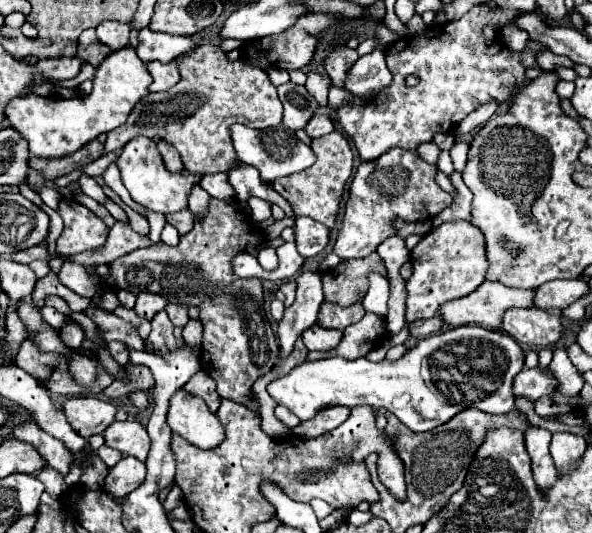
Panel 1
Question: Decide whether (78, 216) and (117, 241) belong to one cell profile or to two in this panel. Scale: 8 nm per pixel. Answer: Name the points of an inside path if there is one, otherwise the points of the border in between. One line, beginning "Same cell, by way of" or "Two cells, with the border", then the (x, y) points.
Two cells, with the border (61, 256), (71, 257), (86, 251), (98, 250), (98, 247), (102, 247), (108, 240), (110, 229)

